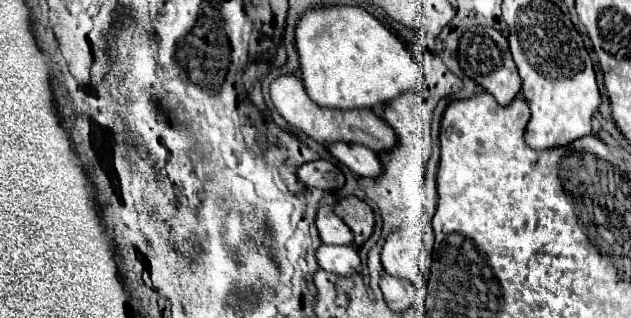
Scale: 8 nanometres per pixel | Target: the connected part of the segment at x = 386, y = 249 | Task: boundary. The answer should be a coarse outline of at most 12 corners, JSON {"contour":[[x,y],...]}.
{"contour":[[392,233],[386,273],[426,289],[432,259],[422,235]]}

